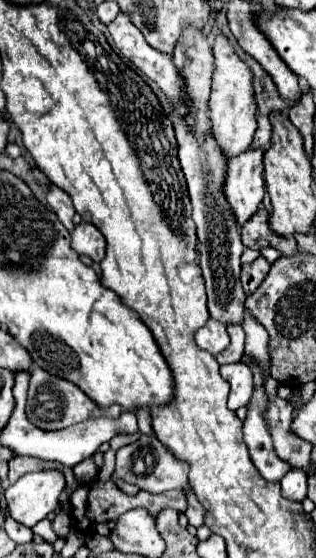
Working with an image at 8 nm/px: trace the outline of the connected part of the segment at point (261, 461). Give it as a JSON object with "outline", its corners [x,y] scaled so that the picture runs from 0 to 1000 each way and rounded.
{"outline":[[[766,642],[804,667],[804,706],[785,724],[785,749],[772,753],[772,792],[791,803],[791,817],[816,846],[835,860],[873,864],[918,842],[905,828],[892,828],[861,799],[854,774],[842,767],[842,756],[829,749],[829,738],[842,731],[842,706],[829,699],[829,670],[816,659],[804,659],[804,649],[791,642]]]}

